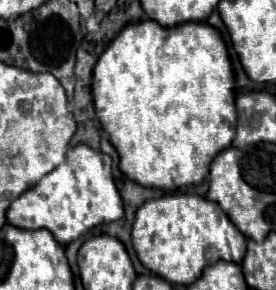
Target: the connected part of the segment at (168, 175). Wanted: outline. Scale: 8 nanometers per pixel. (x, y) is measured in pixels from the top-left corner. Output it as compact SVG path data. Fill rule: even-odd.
M142 20L136 24L128 24L114 40L112 44L102 52L94 74L92 74L92 96L94 96L94 106L96 106L96 116L102 124L102 128L110 134L110 142L120 154L120 170L130 178L132 182L148 188L162 188L162 190L178 190L182 186L196 186L202 184L204 178L208 176L208 166L212 158L226 150L234 136L236 136L236 106L234 106L234 76L232 76L232 66L228 58L226 44L222 42L220 34L216 28L212 28L206 22L184 22L174 28L162 28L154 20Z

